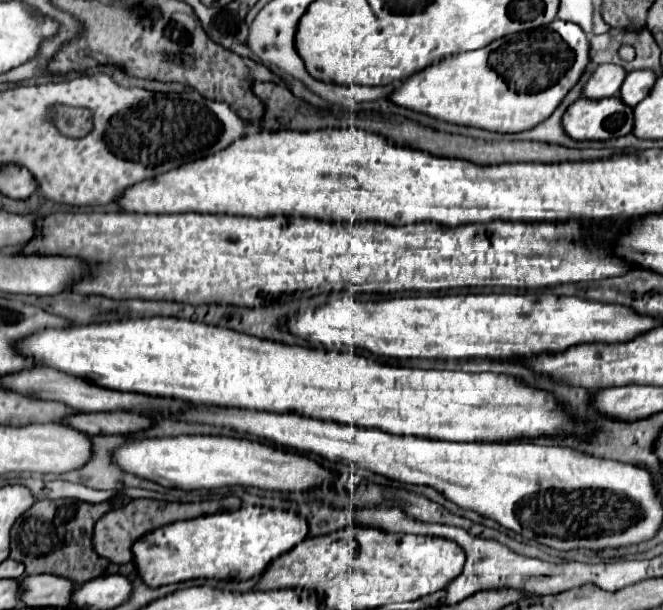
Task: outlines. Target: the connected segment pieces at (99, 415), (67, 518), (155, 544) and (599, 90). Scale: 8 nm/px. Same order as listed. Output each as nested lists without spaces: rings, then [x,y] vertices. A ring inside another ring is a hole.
[[[77,412],[61,422],[85,434],[129,434],[141,428],[149,428],[153,422],[135,412]]]
[[[117,496],[117,502],[89,504],[81,500],[41,500],[31,510],[27,510],[13,526],[11,532],[11,554],[9,558],[23,562],[27,576],[35,574],[57,574],[73,580],[75,584],[85,584],[105,574],[109,562],[97,556],[93,548],[93,526],[95,522],[113,508],[127,504],[127,496]]]
[[[243,506],[235,512],[199,516],[157,528],[133,544],[133,554],[143,582],[153,588],[191,578],[249,580],[255,574],[261,576],[275,558],[295,548],[307,532],[307,520],[297,512]]]
[[[601,64],[593,72],[591,80],[587,82],[587,86],[583,90],[583,96],[591,98],[591,100],[617,96],[619,90],[621,90],[621,84],[625,82],[625,76],[627,76],[627,70],[623,66]]]

